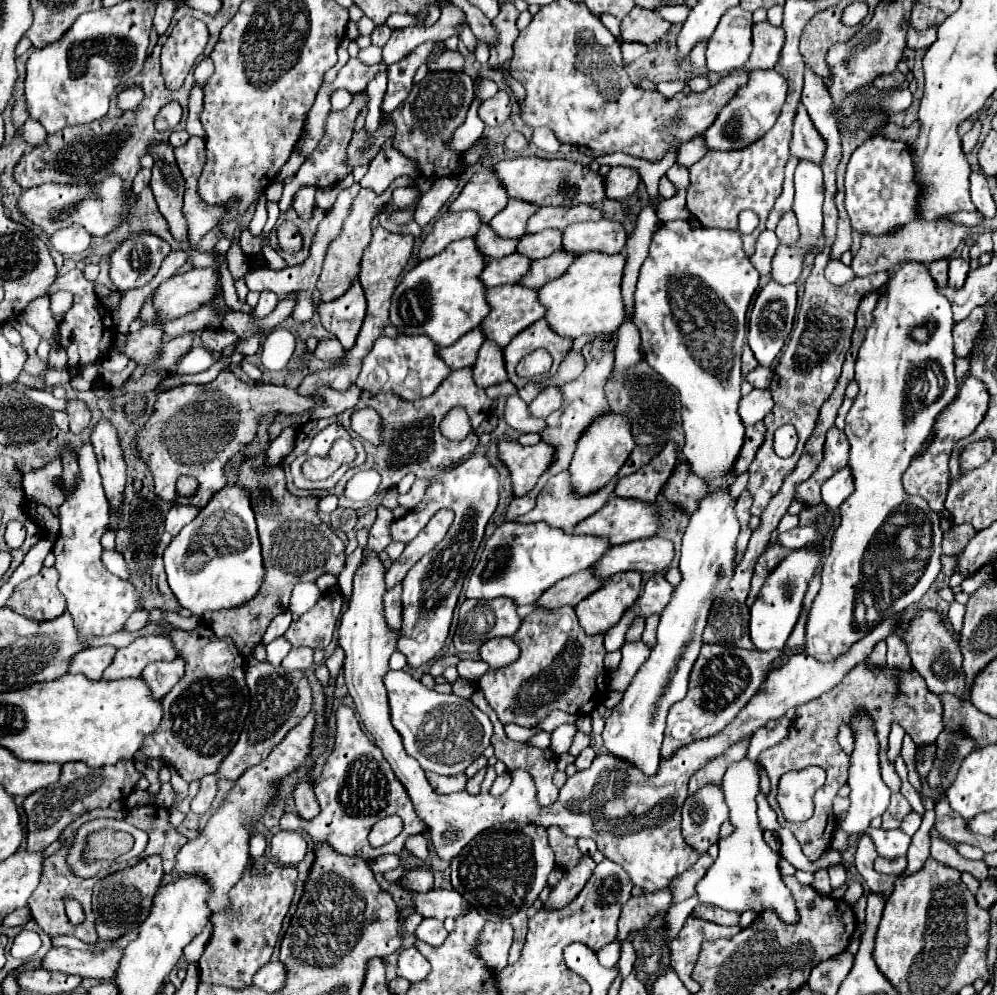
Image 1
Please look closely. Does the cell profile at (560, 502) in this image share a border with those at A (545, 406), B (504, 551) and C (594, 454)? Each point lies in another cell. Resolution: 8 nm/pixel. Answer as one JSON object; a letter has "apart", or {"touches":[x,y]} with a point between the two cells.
{"A":"apart","B":{"touches":[544,522]},"C":{"touches":[584,495]}}

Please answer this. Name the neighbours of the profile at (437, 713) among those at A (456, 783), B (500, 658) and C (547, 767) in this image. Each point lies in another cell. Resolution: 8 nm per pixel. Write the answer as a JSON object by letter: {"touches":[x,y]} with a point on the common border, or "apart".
{"A":{"touches":[444,774]},"B":"apart","C":{"touches":[480,709]}}

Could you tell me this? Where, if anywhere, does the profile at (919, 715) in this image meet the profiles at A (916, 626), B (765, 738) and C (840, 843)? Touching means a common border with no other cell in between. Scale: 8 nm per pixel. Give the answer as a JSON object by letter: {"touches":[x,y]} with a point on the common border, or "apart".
{"A":{"touches":[925,683]},"B":{"touches":[777,743]},"C":{"touches":[832,835]}}

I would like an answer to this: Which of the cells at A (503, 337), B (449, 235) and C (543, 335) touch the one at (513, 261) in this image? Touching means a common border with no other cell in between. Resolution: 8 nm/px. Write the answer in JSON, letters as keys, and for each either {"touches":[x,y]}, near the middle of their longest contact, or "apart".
{"A":{"touches":[502,285]},"B":"apart","C":"apart"}

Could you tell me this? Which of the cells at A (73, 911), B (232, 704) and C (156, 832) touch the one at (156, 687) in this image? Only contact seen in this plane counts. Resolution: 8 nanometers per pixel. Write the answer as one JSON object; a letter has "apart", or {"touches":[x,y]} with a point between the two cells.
{"A":"apart","B":{"touches":[179,678]},"C":"apart"}

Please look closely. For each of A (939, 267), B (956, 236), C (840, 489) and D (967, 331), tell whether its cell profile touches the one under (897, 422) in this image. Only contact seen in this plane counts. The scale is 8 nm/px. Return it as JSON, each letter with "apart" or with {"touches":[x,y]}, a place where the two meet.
{"A":{"touches":[931,276]},"B":{"touches":[911,261]},"C":{"touches":[852,488]},"D":{"touches":[952,340]}}

